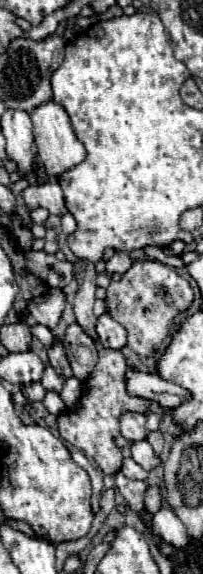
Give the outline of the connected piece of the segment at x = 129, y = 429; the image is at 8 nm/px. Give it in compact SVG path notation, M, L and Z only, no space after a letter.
M126 411L120 415L120 435L128 441L142 441L146 439L146 429L144 429L146 417L142 413L134 413L134 411Z

